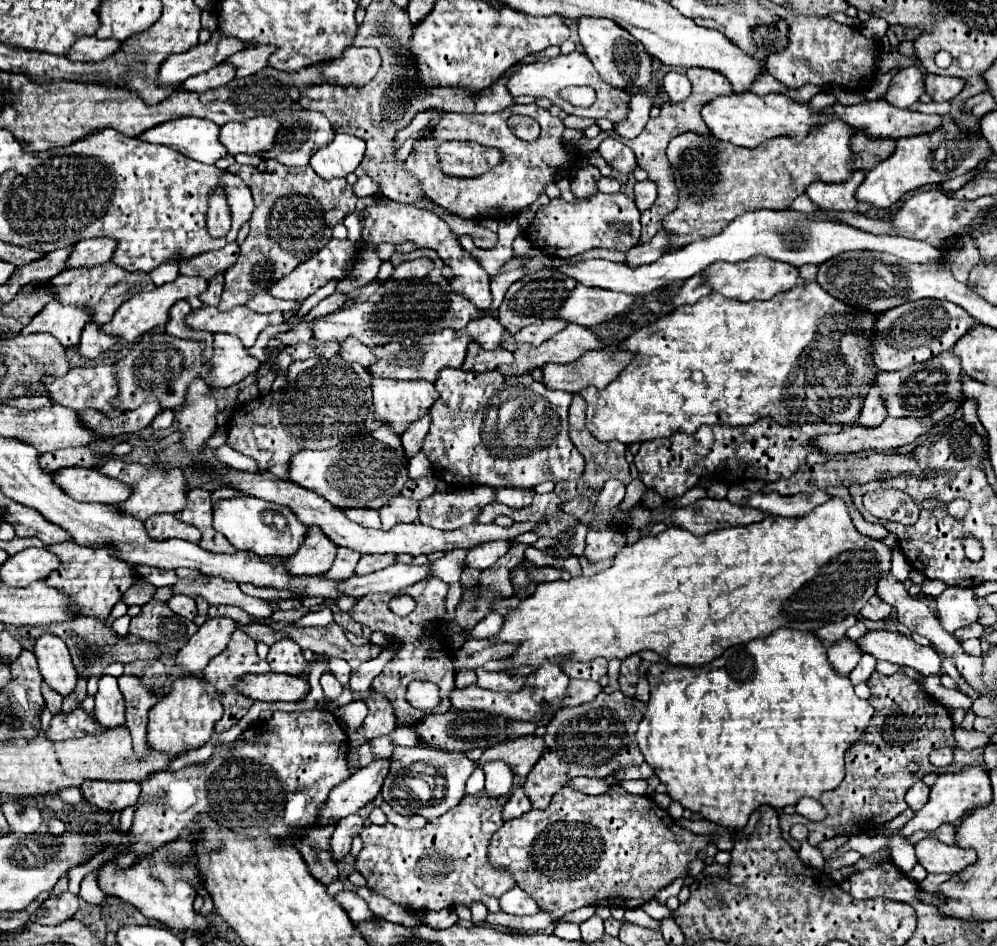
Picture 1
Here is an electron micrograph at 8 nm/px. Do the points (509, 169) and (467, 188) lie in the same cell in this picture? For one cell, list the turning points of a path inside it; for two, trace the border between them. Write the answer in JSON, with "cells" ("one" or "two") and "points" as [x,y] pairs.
{"cells":"one","points":[[493,195]]}

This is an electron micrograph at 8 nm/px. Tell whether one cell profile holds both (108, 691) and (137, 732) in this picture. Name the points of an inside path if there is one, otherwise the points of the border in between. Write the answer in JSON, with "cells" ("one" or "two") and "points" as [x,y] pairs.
{"cells":"two","points":[[118,678],[117,681],[119,689],[121,689],[121,693],[125,698],[126,725]]}

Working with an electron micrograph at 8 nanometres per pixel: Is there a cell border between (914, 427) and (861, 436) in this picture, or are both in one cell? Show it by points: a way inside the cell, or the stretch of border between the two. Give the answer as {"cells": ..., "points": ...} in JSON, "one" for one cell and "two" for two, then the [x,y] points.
{"cells":"one","points":[[907,427]]}

